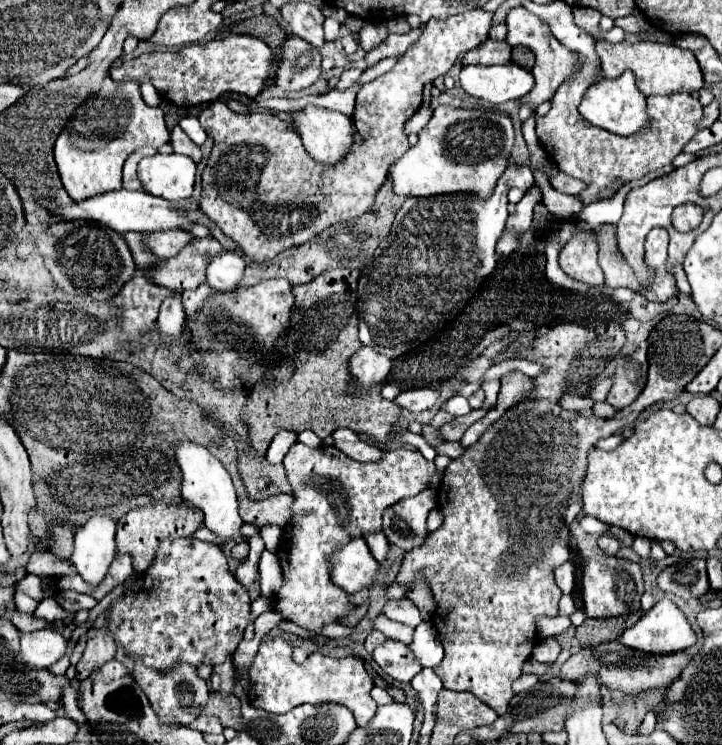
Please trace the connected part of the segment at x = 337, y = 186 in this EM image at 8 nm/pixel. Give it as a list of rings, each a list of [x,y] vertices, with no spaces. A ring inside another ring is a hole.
[[[467,10],[465,14],[457,14],[447,20],[429,20],[423,28],[419,42],[399,58],[395,68],[379,76],[377,80],[363,84],[363,88],[359,90],[357,106],[353,112],[353,124],[357,136],[349,152],[341,158],[341,162],[333,166],[323,166],[315,162],[307,154],[297,132],[293,132],[293,128],[289,128],[277,116],[269,112],[237,114],[229,110],[223,102],[213,102],[199,116],[201,124],[205,124],[207,134],[213,136],[215,140],[215,146],[203,170],[203,194],[201,194],[199,208],[209,216],[209,220],[213,220],[221,228],[221,232],[227,238],[231,238],[239,246],[241,252],[245,252],[245,256],[251,258],[251,262],[269,262],[279,252],[313,240],[331,224],[357,218],[369,212],[371,206],[375,204],[377,190],[383,186],[387,178],[389,162],[397,160],[409,148],[403,130],[409,118],[419,110],[423,102],[425,82],[433,82],[437,76],[445,76],[451,70],[457,56],[479,46],[489,34],[491,18],[493,18],[491,12]]]

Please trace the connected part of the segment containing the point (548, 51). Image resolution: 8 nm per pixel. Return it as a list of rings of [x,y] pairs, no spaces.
[[[523,6],[519,8],[513,8],[507,16],[507,44],[521,44],[521,46],[527,46],[535,52],[537,56],[537,62],[533,66],[533,76],[535,76],[535,86],[529,94],[523,96],[521,100],[531,104],[533,108],[545,100],[551,100],[553,94],[557,92],[559,84],[569,76],[573,74],[573,70],[577,70],[577,58],[573,58],[573,54],[569,54],[569,50],[563,50],[563,46],[555,40],[555,36],[551,34],[549,30],[549,24],[543,22],[541,18],[537,18],[535,14],[529,14],[529,10],[525,10]]]

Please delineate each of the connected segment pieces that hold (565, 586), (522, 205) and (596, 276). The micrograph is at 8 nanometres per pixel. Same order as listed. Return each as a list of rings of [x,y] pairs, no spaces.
[[[565,562],[565,564],[557,566],[553,570],[553,576],[555,576],[557,586],[563,590],[563,594],[571,594],[573,586],[575,586],[575,568],[573,568],[573,564]]]
[[[533,186],[529,192],[525,192],[525,196],[521,198],[521,202],[517,204],[517,212],[509,216],[507,220],[507,226],[505,230],[515,234],[517,238],[521,238],[529,226],[531,226],[531,220],[533,220],[533,206],[541,200],[541,192],[537,186]]]
[[[573,236],[561,250],[559,266],[569,278],[587,286],[603,284],[603,270],[597,264],[597,242],[593,236]]]

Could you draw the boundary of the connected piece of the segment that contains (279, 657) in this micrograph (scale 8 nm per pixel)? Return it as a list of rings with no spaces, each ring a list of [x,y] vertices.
[[[265,638],[259,646],[259,652],[253,664],[247,668],[249,676],[249,692],[247,700],[251,706],[267,710],[271,714],[285,714],[287,710],[299,704],[341,704],[347,706],[359,728],[367,728],[377,712],[377,704],[371,698],[373,680],[367,674],[363,662],[359,658],[329,658],[319,652],[311,654],[303,664],[293,662],[291,658],[293,644],[287,638]]]

